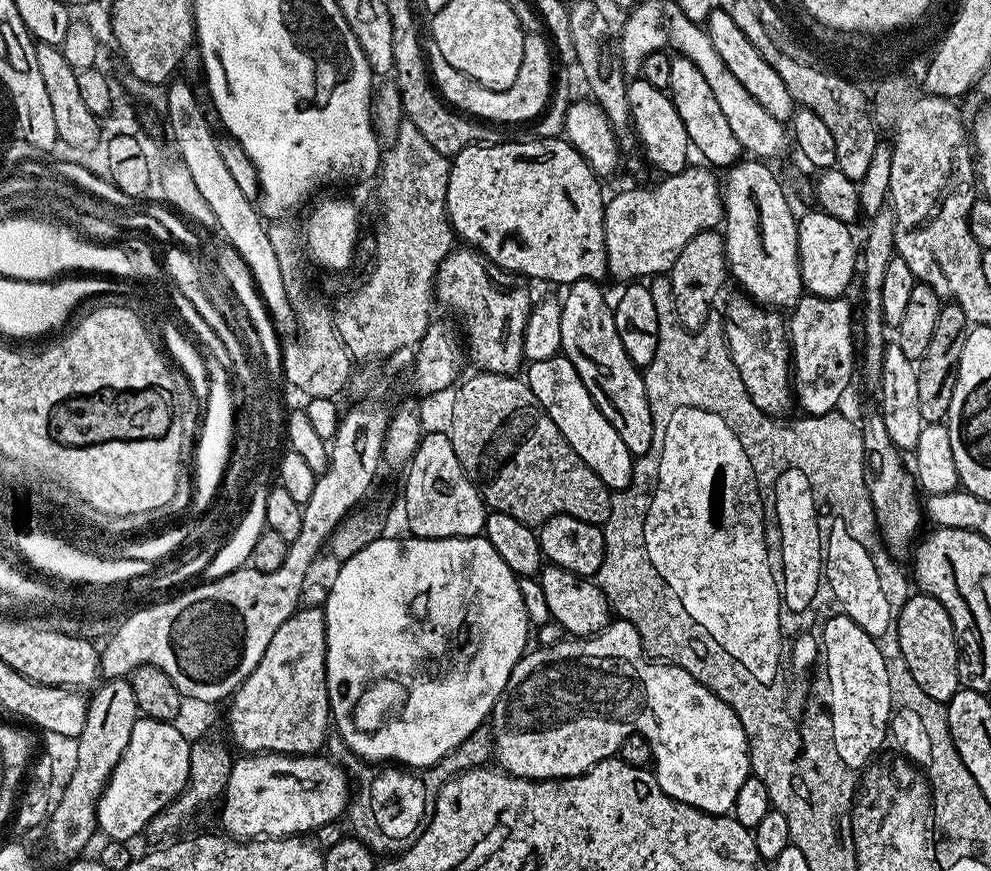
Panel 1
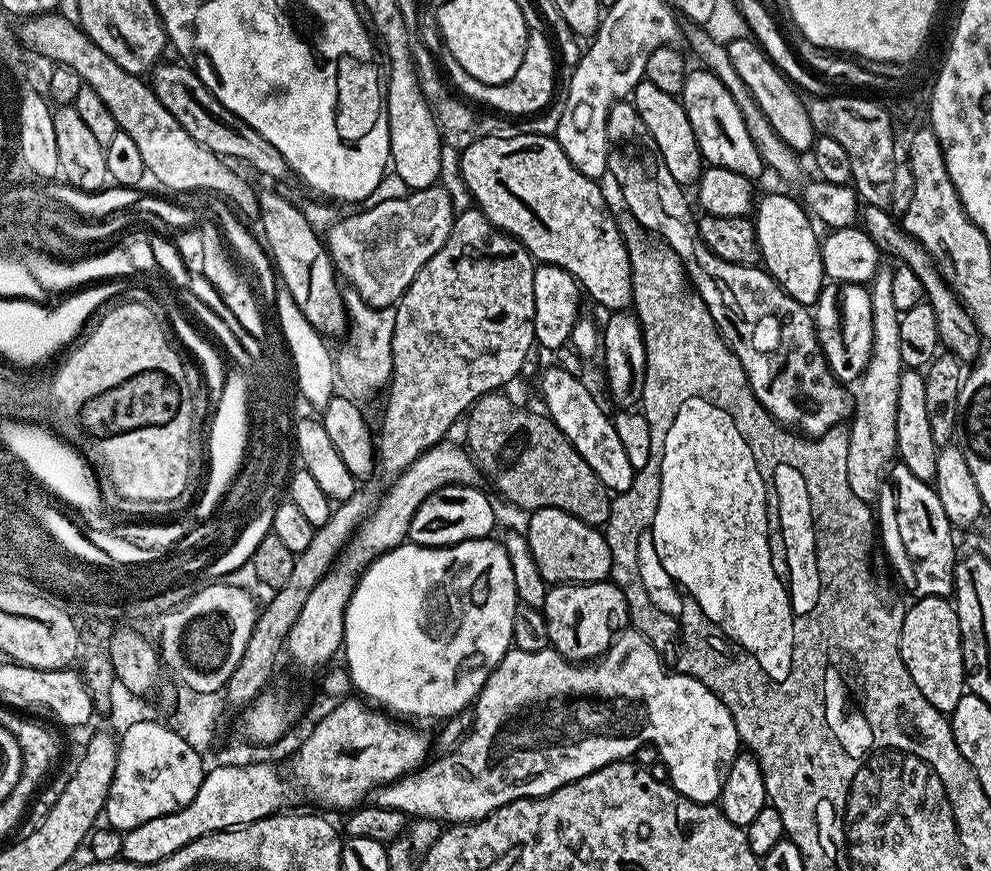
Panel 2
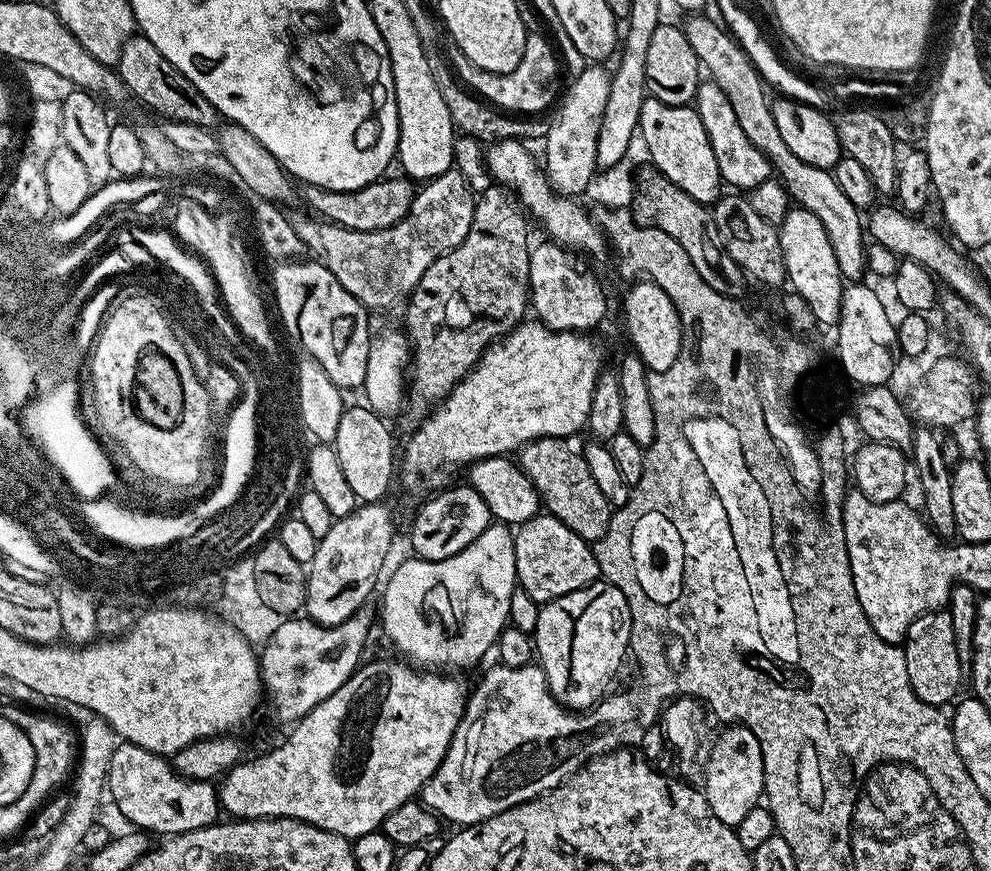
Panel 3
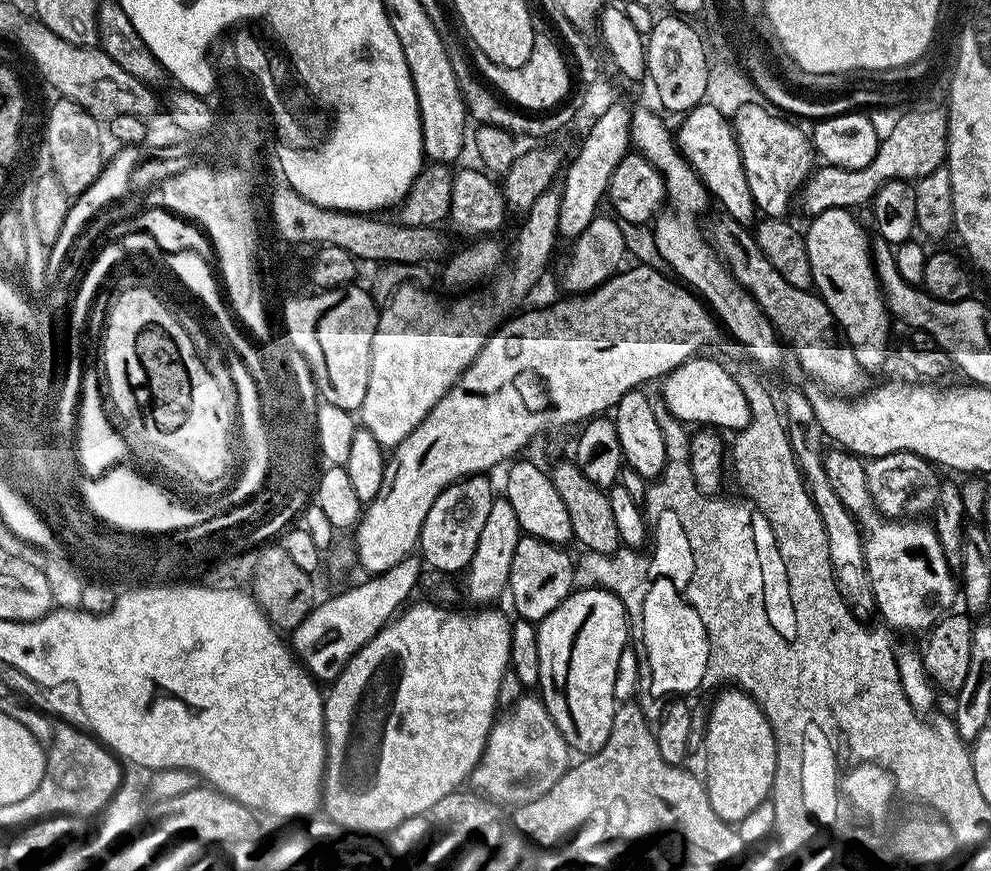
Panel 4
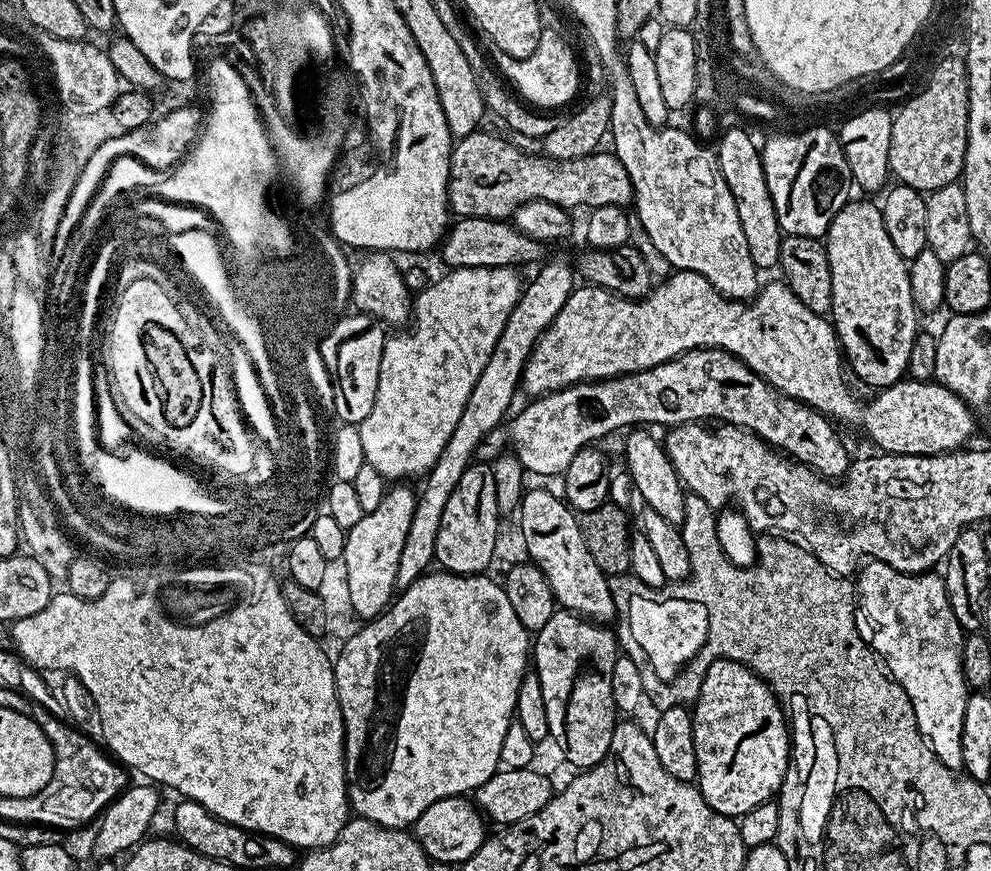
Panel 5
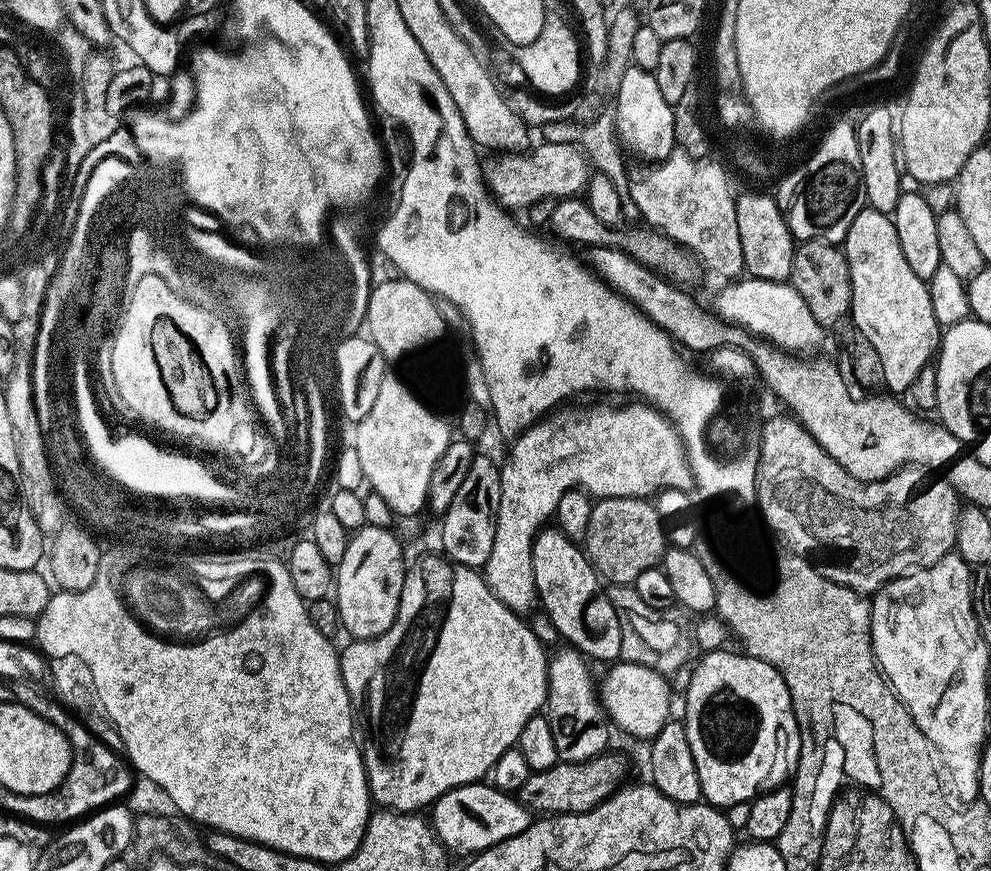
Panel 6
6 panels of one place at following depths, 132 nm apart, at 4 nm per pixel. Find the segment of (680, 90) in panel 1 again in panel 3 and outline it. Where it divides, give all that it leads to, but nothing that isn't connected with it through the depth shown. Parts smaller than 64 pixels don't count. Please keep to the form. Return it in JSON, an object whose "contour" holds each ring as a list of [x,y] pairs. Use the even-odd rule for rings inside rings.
{"contour":[[[701,83],[696,91],[694,107],[702,118],[702,126],[706,126],[706,138],[710,138],[710,146],[714,146],[714,158],[718,158],[720,178],[727,187],[729,184],[732,190],[740,190],[736,188],[751,190],[770,179],[774,172],[771,162],[764,156],[762,150],[746,138],[746,133],[738,124],[738,117],[734,114],[729,99],[716,84]]]}

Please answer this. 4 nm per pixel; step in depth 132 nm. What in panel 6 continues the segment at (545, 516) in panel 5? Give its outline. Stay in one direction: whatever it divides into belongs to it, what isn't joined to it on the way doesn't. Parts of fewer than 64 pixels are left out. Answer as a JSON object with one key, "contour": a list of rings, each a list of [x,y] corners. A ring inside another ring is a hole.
{"contour":[[[552,527],[553,529],[547,528],[537,531],[532,542],[532,582],[536,585],[539,603],[541,605],[544,603],[543,615],[548,616],[550,622],[557,628],[559,639],[567,642],[589,661],[619,661],[620,647],[622,646],[619,613],[616,612],[607,595],[602,591],[602,586],[600,590],[601,577],[588,560],[583,547],[577,541],[571,540],[569,536],[564,535],[555,527]]]}

